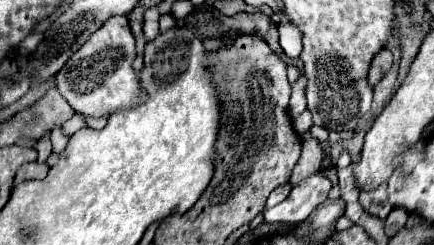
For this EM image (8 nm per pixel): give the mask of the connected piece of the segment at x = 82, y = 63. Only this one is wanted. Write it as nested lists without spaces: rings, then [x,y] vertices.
[[[111,17],[57,73],[57,89],[81,115],[103,117],[125,107],[135,107],[147,99],[139,89],[139,77],[131,67],[135,59],[135,39],[127,17]]]

